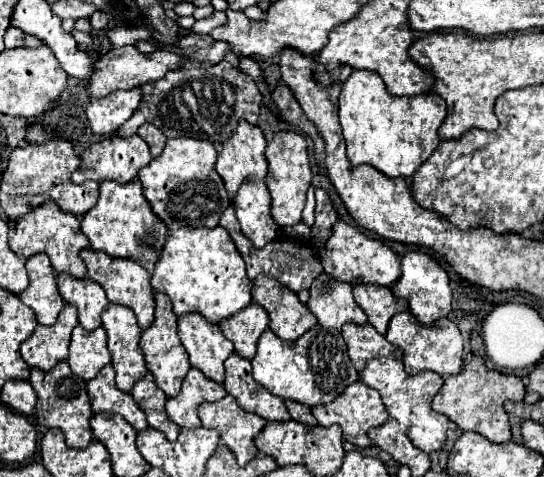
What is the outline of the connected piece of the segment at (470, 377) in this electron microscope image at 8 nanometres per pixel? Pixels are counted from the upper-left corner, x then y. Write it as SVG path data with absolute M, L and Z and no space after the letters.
M474 356L460 374L450 376L440 392L432 400L432 408L452 422L458 424L464 432L476 432L494 444L504 444L510 440L510 422L506 422L504 402L518 402L524 398L524 382L514 374L500 374L496 370L488 370L482 356Z

